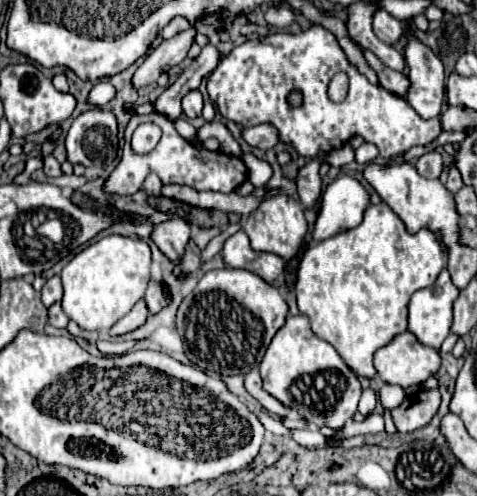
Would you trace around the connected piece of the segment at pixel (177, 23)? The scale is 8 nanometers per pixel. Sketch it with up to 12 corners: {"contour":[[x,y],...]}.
{"contour":[[184,17],[174,19],[162,29],[162,39],[172,39],[188,31]]}

